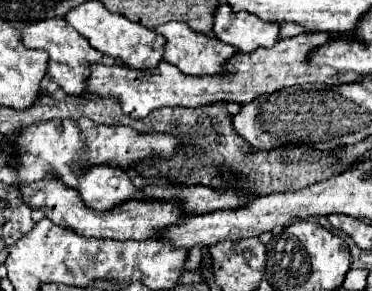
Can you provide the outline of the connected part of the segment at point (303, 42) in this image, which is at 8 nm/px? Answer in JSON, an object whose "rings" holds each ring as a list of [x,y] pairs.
{"rings":[[[306,32],[296,38],[282,38],[272,48],[256,48],[254,52],[238,52],[230,60],[226,60],[226,74],[214,76],[186,76],[176,66],[168,62],[160,62],[154,70],[134,70],[128,66],[112,64],[94,64],[90,66],[90,74],[86,78],[86,92],[90,96],[100,98],[116,98],[122,104],[122,110],[130,118],[144,118],[156,108],[166,106],[204,106],[212,102],[236,102],[244,104],[254,100],[260,94],[272,94],[276,90],[305,83],[320,83],[320,68],[308,66],[306,56],[312,48],[318,48],[328,38],[336,34],[328,32]]]}

